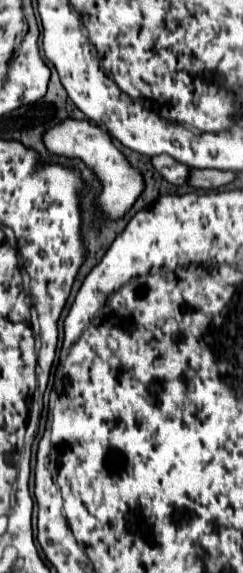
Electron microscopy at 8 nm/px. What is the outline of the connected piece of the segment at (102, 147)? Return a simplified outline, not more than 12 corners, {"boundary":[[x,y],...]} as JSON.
{"boundary":[[65,120],[43,140],[81,158],[103,184],[97,204],[121,218],[143,190],[141,174],[89,120]]}

